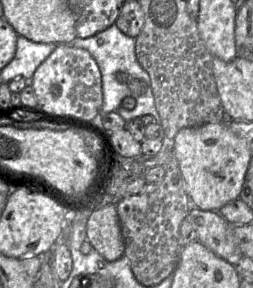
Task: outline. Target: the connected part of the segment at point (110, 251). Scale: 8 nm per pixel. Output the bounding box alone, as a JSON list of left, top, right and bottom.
[86,204,125,261]

